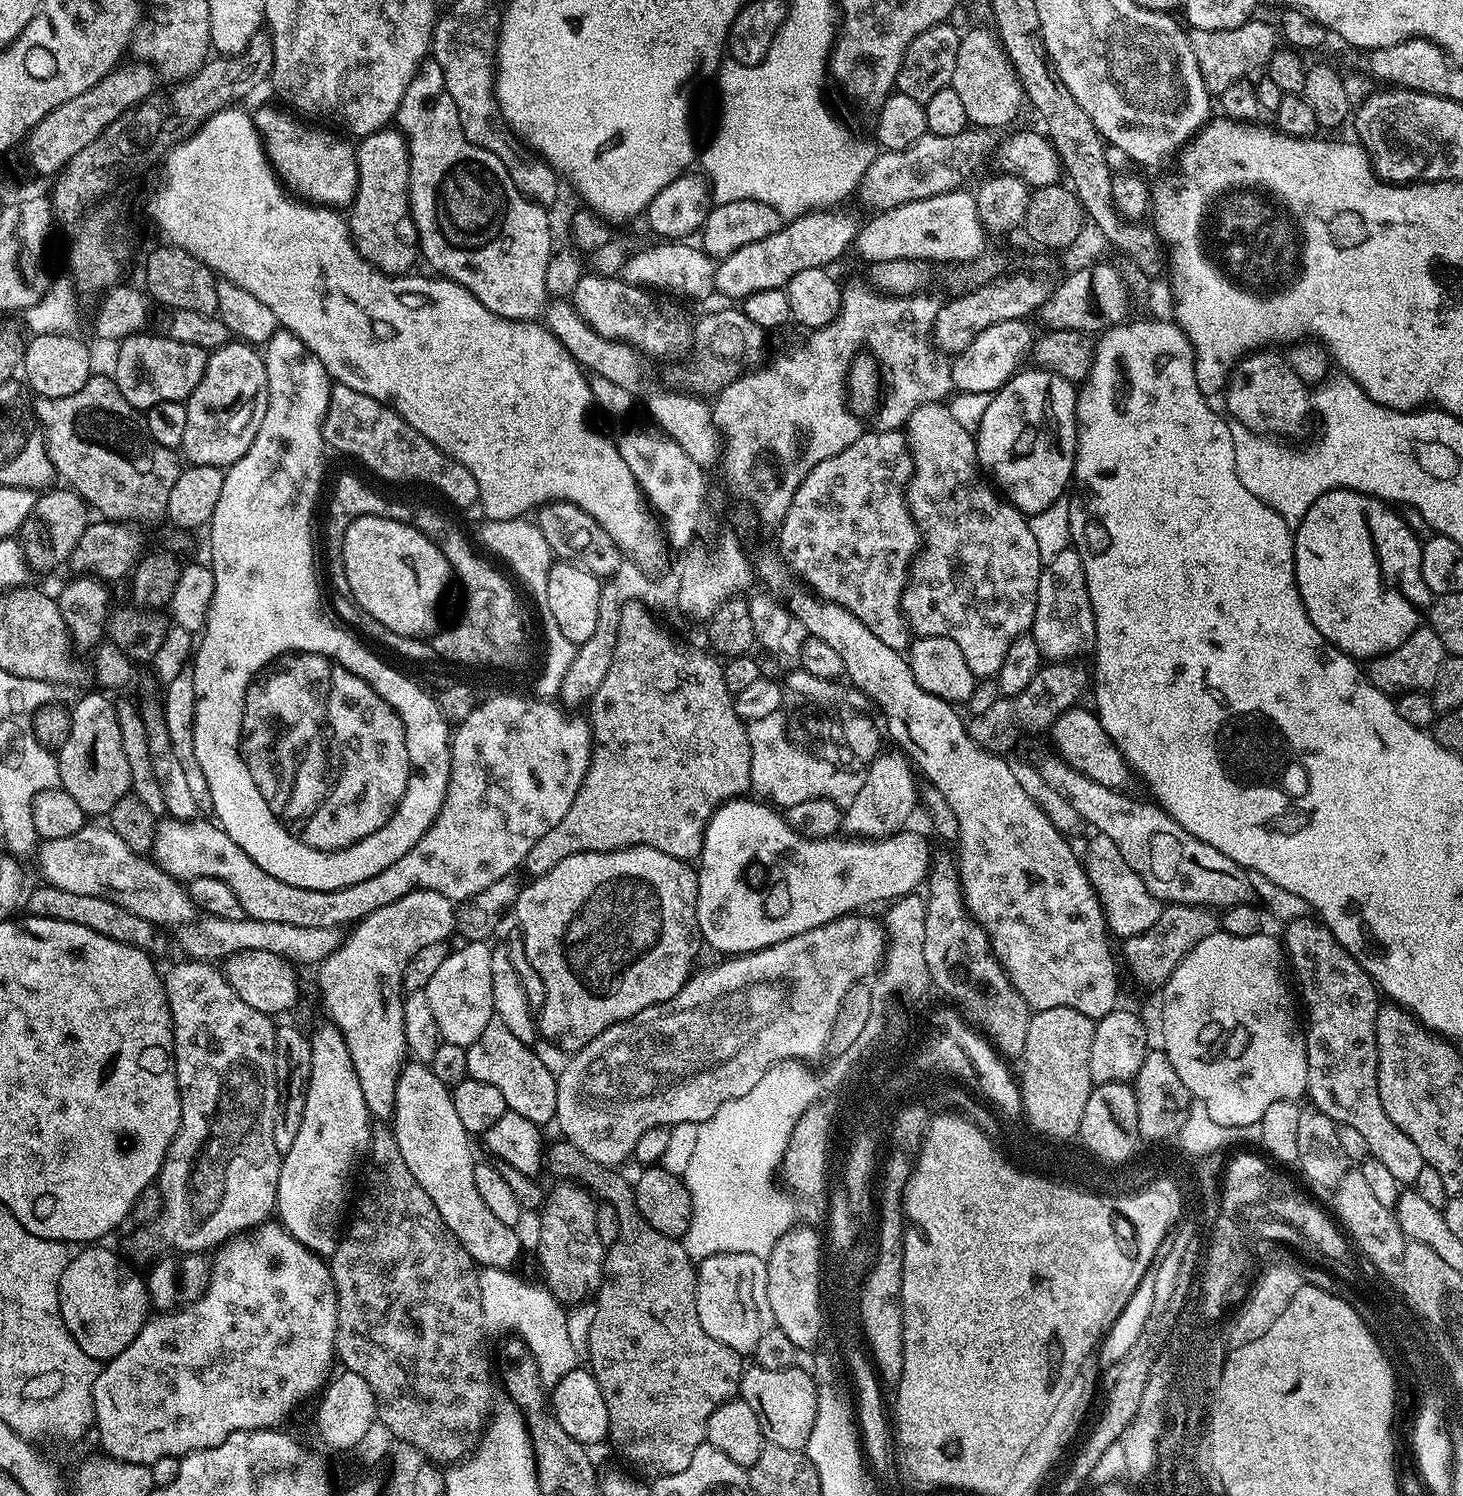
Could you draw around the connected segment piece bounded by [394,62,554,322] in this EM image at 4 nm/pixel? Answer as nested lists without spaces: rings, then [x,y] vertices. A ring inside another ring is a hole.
[[[426,62],[421,65],[402,98],[394,120],[408,141],[408,190],[412,221],[420,235],[419,255],[422,260],[432,267],[429,269],[433,273],[470,290],[470,294],[474,294],[486,310],[498,314],[501,320],[539,321],[544,299],[550,296],[546,274],[548,260],[554,251],[554,229],[548,221],[548,208],[520,193],[498,156],[466,138],[460,128],[454,99],[444,89],[443,70],[439,64]],[[464,244],[484,245],[481,248],[464,248]]]

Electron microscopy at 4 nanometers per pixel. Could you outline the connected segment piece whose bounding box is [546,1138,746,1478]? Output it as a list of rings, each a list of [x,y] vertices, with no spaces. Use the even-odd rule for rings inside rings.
[[[556,1138],[552,1145],[550,1143],[547,1145],[546,1168],[547,1164],[554,1175],[562,1176],[558,1178],[571,1178],[573,1181],[579,1182],[597,1201],[612,1204],[618,1214],[618,1226],[620,1227],[618,1238],[606,1251],[604,1278],[599,1291],[594,1296],[596,1313],[593,1314],[592,1321],[588,1324],[588,1361],[586,1361],[592,1376],[598,1382],[598,1390],[602,1390],[602,1399],[606,1401],[606,1415],[609,1419],[608,1440],[634,1467],[649,1472],[649,1477],[678,1474],[678,1470],[686,1470],[686,1466],[690,1466],[690,1458],[694,1458],[694,1450],[698,1450],[698,1446],[705,1443],[710,1414],[714,1414],[714,1410],[718,1410],[718,1406],[722,1406],[739,1393],[740,1380],[744,1377],[746,1364],[740,1361],[743,1360],[741,1353],[730,1350],[730,1346],[710,1338],[710,1334],[706,1334],[706,1330],[702,1330],[702,1322],[698,1322],[698,1306],[696,1305],[697,1265],[677,1237],[658,1234],[658,1230],[654,1230],[654,1226],[650,1226],[650,1222],[646,1222],[646,1218],[642,1218],[636,1205],[636,1189],[633,1181],[627,1180],[615,1167],[599,1164],[592,1158],[586,1158],[569,1140],[563,1138]]]

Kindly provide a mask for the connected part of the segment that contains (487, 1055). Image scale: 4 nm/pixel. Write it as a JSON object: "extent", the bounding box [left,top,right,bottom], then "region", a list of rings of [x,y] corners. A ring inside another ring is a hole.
{"extent":[467,1019,557,1126],"region":[[[492,1019],[467,1050],[469,1077],[495,1086],[502,1093],[502,1098],[506,1098],[508,1111],[517,1112],[539,1126],[551,1125],[555,1121],[557,1073],[551,1072],[544,1065],[543,1058],[532,1053],[529,1045],[518,1042],[518,1038],[514,1038],[500,1020]]]}

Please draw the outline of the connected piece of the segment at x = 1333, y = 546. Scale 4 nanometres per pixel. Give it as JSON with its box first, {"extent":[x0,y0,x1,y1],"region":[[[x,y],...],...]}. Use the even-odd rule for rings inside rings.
{"extent":[1294,488,1433,658],"region":[[[1336,488],[1333,492],[1324,492],[1306,510],[1306,514],[1294,528],[1294,539],[1296,542],[1296,585],[1300,591],[1302,602],[1308,611],[1310,622],[1332,643],[1335,648],[1342,650],[1347,656],[1353,658],[1371,658],[1381,656],[1384,652],[1394,650],[1394,646],[1402,646],[1414,630],[1421,627],[1420,612],[1427,613],[1433,604],[1433,594],[1426,586],[1422,578],[1422,543],[1417,538],[1416,533],[1408,524],[1407,519],[1395,512],[1391,503],[1385,502],[1379,496],[1367,496],[1364,492],[1356,492],[1353,488]]]}

